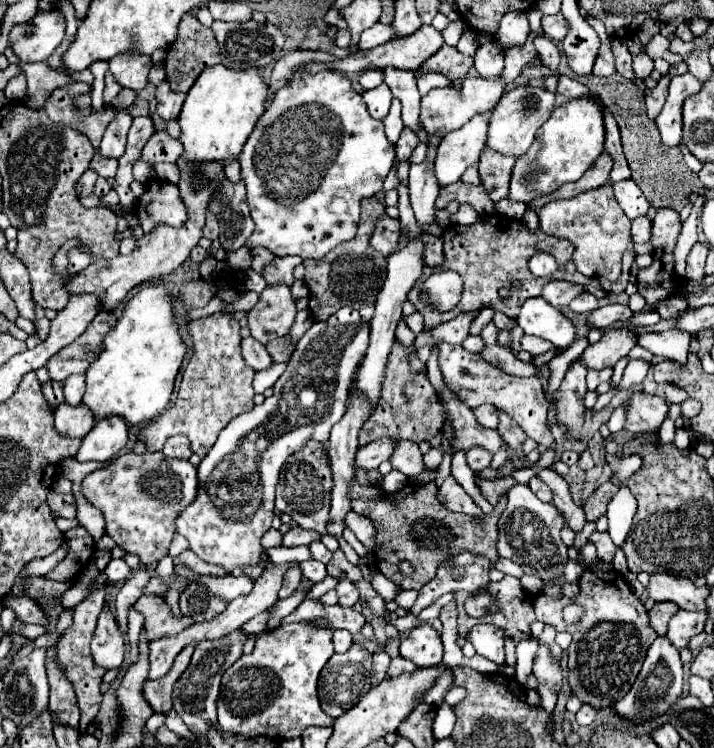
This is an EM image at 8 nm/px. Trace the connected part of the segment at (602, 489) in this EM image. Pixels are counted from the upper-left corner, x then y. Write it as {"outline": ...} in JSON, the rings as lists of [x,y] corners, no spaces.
{"outline":[[[611,480],[605,482],[605,484],[601,484],[601,486],[587,498],[587,502],[585,502],[585,506],[583,506],[587,520],[597,520],[599,516],[603,516],[605,510],[607,510],[609,500],[611,500],[617,492],[619,492],[619,486],[613,484]]]}

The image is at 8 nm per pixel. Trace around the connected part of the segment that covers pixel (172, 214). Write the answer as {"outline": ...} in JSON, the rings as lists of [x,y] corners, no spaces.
{"outline":[[[167,180],[149,182],[143,198],[135,202],[135,212],[141,216],[141,228],[145,234],[159,224],[183,228],[187,222],[187,208],[181,200],[179,188]]]}

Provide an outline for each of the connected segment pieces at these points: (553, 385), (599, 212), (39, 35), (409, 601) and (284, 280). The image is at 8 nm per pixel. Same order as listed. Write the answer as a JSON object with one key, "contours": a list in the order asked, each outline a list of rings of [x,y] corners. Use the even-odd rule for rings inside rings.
{"contours":[[[[573,342],[565,352],[559,352],[551,362],[549,362],[549,368],[551,368],[551,378],[549,378],[549,390],[557,390],[557,384],[561,384],[569,364],[581,356],[581,352],[589,346],[589,342]]],[[[609,184],[595,188],[593,192],[583,192],[581,196],[569,200],[551,200],[539,210],[541,230],[545,234],[567,238],[575,252],[573,262],[575,268],[589,278],[607,278],[609,282],[617,282],[621,276],[621,256],[631,238],[631,222],[621,212],[613,190]]],[[[51,10],[51,12],[39,12],[29,22],[15,24],[11,28],[11,32],[9,32],[9,46],[11,46],[13,54],[19,58],[19,64],[45,62],[53,54],[53,50],[61,44],[63,38],[65,38],[65,22],[63,22],[63,16],[57,10]]],[[[402,590],[399,593],[399,596],[395,599],[395,602],[398,606],[403,607],[406,610],[409,610],[415,603],[418,597],[418,591],[416,590]]],[[[285,256],[285,258],[275,258],[275,262],[267,264],[263,270],[263,278],[267,280],[267,286],[277,286],[277,284],[287,284],[289,288],[293,286],[293,268],[301,264],[301,256]]]]}

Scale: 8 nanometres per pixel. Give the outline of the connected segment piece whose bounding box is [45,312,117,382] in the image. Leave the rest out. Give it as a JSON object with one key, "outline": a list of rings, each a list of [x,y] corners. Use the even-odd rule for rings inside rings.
{"outline":[[[99,312],[77,340],[61,348],[61,352],[47,362],[45,368],[49,370],[51,380],[65,382],[73,374],[85,374],[101,354],[103,338],[115,324],[117,318],[113,312]]]}

